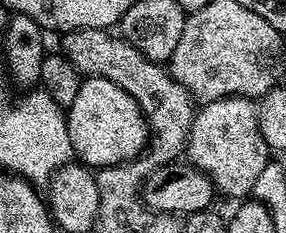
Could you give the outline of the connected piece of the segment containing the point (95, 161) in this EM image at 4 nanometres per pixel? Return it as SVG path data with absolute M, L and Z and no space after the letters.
M89 77L81 80L78 99L66 111L72 152L85 166L99 171L111 165L132 161L144 152L149 139L148 121L138 103L118 83Z

